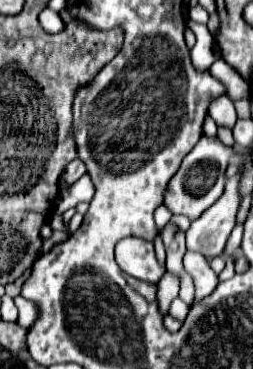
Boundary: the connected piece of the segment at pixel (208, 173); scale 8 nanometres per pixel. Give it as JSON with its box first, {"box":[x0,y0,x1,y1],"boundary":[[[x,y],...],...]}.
{"box":[164,136,236,220],"boundary":[[[202,136],[202,140],[194,146],[194,150],[182,160],[182,166],[176,172],[176,176],[170,180],[166,194],[164,194],[164,206],[172,214],[184,214],[190,220],[196,220],[224,192],[224,182],[226,182],[224,172],[232,156],[236,156],[236,152],[224,146],[218,138]]]}

